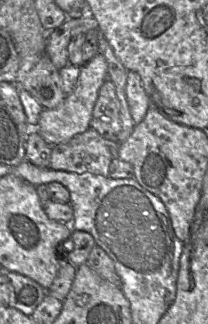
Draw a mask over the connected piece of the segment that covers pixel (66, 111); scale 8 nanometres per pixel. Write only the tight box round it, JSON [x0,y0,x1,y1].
[36,53,108,146]

